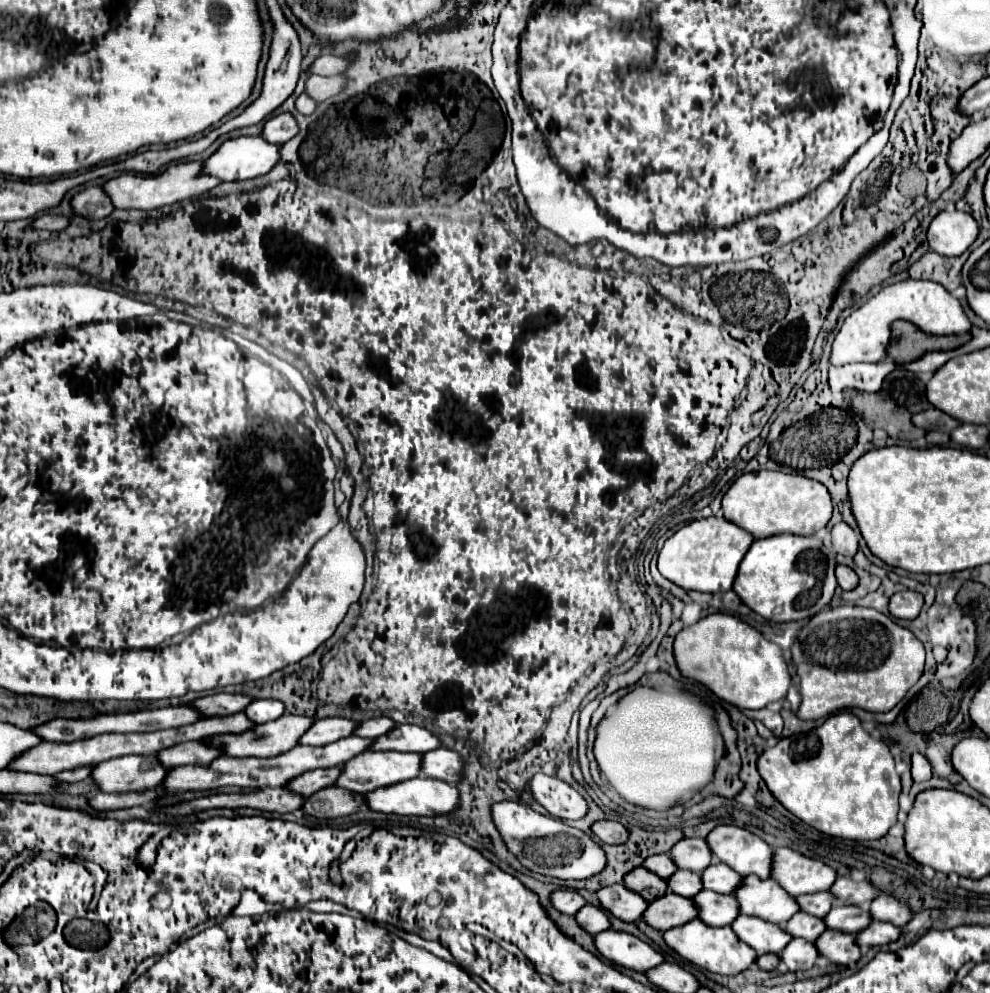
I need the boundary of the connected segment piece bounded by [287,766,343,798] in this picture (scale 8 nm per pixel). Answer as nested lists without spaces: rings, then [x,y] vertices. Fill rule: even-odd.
[[[333,766],[327,770],[311,770],[311,772],[303,774],[301,778],[295,778],[295,782],[291,782],[291,786],[287,786],[287,788],[303,794],[307,798],[307,796],[311,796],[311,794],[315,794],[327,786],[333,786],[341,772],[343,770],[339,766]]]

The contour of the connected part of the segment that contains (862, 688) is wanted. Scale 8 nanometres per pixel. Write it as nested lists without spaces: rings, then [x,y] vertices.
[[[861,606],[825,608],[803,626],[791,648],[801,686],[801,720],[819,720],[845,708],[889,712],[925,670],[921,640],[889,616]]]

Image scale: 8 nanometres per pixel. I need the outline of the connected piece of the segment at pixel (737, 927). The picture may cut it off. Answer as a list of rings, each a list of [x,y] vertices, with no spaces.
[[[741,914],[731,924],[731,928],[735,930],[735,934],[739,934],[739,938],[743,942],[753,946],[753,950],[759,956],[767,954],[767,952],[779,954],[793,940],[793,936],[785,928],[781,928],[779,924],[767,922],[767,920],[757,918],[757,916],[745,916],[745,914]]]

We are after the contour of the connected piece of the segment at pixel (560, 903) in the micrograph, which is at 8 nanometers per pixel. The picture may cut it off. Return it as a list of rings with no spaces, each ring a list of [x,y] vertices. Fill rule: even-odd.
[[[555,890],[551,894],[551,902],[555,904],[555,908],[563,914],[571,914],[575,916],[575,912],[581,910],[581,906],[585,906],[585,898],[579,896],[575,890]]]

